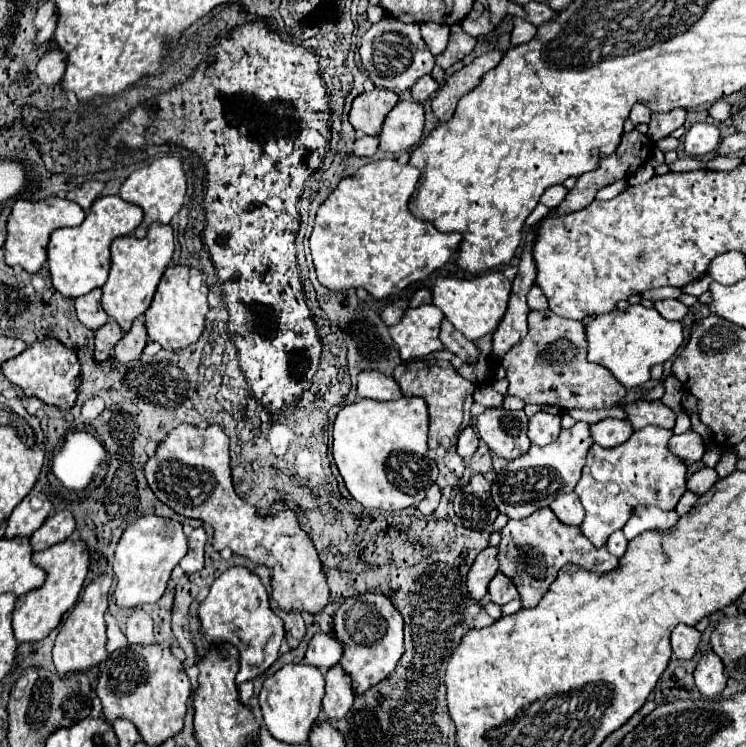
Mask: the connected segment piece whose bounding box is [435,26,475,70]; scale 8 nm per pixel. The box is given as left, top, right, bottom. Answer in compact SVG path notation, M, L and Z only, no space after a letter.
M451 26L449 46L447 46L447 50L445 50L443 54L437 56L435 62L437 62L443 70L447 70L447 68L453 66L455 62L463 60L463 58L473 50L473 46L475 46L475 38L473 38L473 36L465 34L465 32L461 30L461 26Z

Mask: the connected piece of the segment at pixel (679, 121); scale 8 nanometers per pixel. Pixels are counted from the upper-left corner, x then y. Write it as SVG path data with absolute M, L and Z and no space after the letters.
M671 110L671 114L653 114L649 122L649 138L653 142L671 136L685 122L685 110Z

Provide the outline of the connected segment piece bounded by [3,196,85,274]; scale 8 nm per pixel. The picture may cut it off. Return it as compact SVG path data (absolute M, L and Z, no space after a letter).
M47 198L41 202L31 200L17 200L11 208L11 214L7 218L7 238L5 238L5 262L7 266L21 266L29 274L35 274L47 258L47 242L49 234L57 228L65 226L79 226L85 220L85 212L79 204L67 200L67 198Z

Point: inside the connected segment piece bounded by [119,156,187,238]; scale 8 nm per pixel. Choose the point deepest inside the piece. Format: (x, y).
(159, 188)

